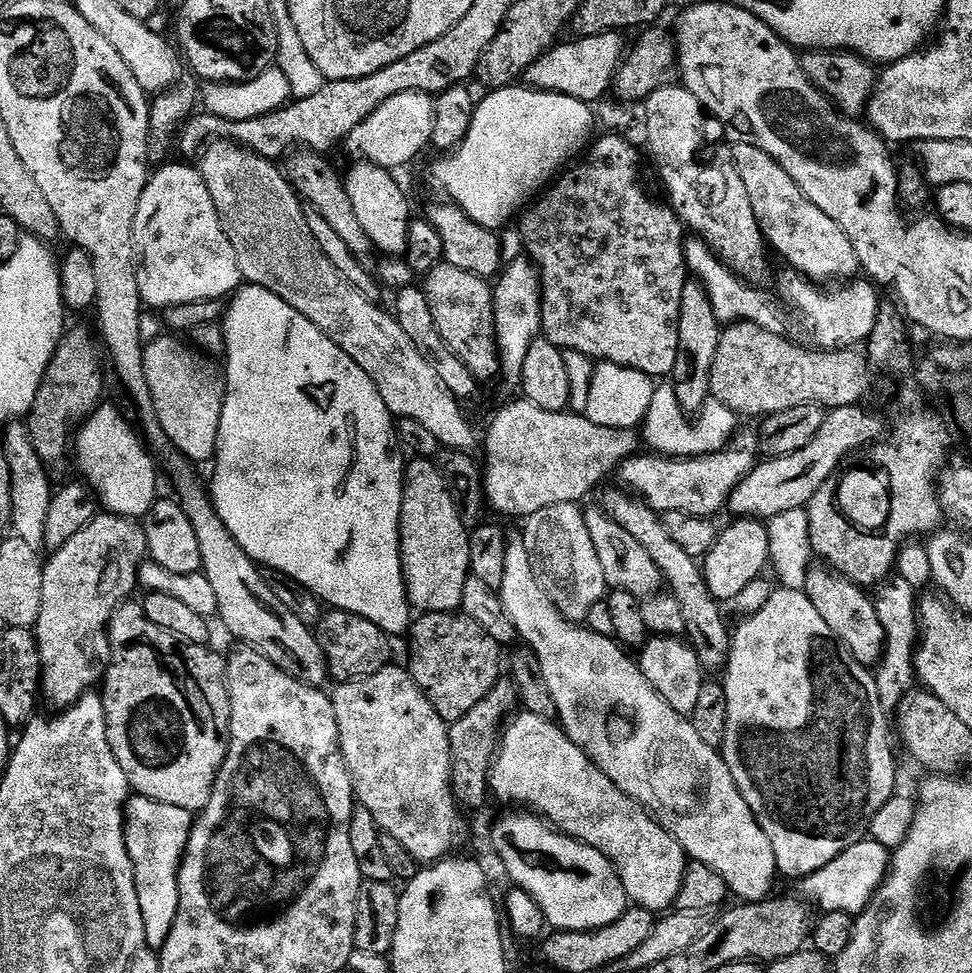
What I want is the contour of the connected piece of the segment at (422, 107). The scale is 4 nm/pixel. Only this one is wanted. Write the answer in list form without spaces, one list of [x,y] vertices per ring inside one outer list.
[[[407,92],[394,94],[362,126],[358,126],[348,136],[346,148],[357,152],[357,157],[363,158],[367,163],[377,164],[380,168],[397,170],[403,164],[408,164],[420,151],[432,143],[432,131],[436,118],[436,106],[433,97],[426,92]]]

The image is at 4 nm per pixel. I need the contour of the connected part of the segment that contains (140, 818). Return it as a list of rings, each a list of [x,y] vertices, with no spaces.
[[[129,795],[124,806],[126,850],[134,870],[138,906],[146,926],[146,942],[157,950],[166,942],[178,914],[180,862],[184,859],[193,823],[193,813],[182,810],[182,806],[166,806],[166,802],[154,802],[145,796]]]

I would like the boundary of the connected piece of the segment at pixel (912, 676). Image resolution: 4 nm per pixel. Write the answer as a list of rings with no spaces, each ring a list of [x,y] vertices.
[[[893,575],[875,589],[874,599],[878,622],[884,631],[884,656],[874,675],[878,686],[878,698],[885,713],[895,713],[907,692],[917,687],[916,646],[918,643],[918,592],[906,582],[906,578]]]

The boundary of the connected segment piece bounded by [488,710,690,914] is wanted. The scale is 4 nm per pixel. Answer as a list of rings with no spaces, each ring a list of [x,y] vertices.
[[[525,710],[521,711],[519,714],[513,715],[511,719],[507,721],[506,727],[503,729],[495,757],[492,761],[492,767],[488,773],[488,787],[491,795],[495,797],[495,799],[497,796],[502,803],[512,804],[508,806],[519,806],[524,810],[532,809],[535,815],[547,820],[556,831],[565,832],[567,836],[573,836],[575,840],[580,840],[586,846],[594,846],[594,850],[598,850],[602,853],[607,860],[616,867],[618,878],[626,890],[629,901],[631,901],[635,907],[645,908],[646,910],[650,910],[653,914],[664,914],[675,905],[676,899],[678,898],[678,890],[682,886],[684,872],[688,869],[690,863],[689,857],[684,854],[684,847],[682,847],[682,845],[661,826],[660,821],[657,820],[648,809],[643,808],[640,804],[636,803],[635,800],[631,800],[626,794],[622,794],[622,790],[618,790],[618,786],[614,786],[614,782],[610,782],[610,778],[606,773],[604,773],[604,771],[602,771],[600,767],[578,747],[578,745],[574,742],[570,742],[570,738],[565,734],[559,723],[539,717]]]

